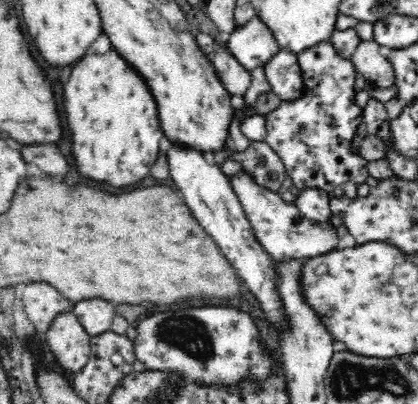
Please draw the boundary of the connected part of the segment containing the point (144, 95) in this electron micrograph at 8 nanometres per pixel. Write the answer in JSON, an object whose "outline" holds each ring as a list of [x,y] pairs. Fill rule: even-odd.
{"outline":[[[112,49],[112,51],[104,53],[104,55],[86,54],[76,63],[70,73],[70,79],[64,83],[64,100],[66,114],[68,114],[68,119],[66,119],[66,121],[68,121],[68,127],[70,127],[70,131],[72,131],[72,153],[74,155],[74,163],[80,175],[84,175],[84,177],[88,177],[88,179],[94,179],[94,181],[100,181],[100,183],[110,185],[110,187],[126,187],[126,185],[132,185],[132,183],[139,182],[141,179],[150,176],[151,167],[154,165],[165,143],[165,136],[158,119],[157,104],[147,87],[146,81],[139,75],[138,71],[135,71],[130,64],[122,58],[122,56],[118,55],[116,50]]]}

